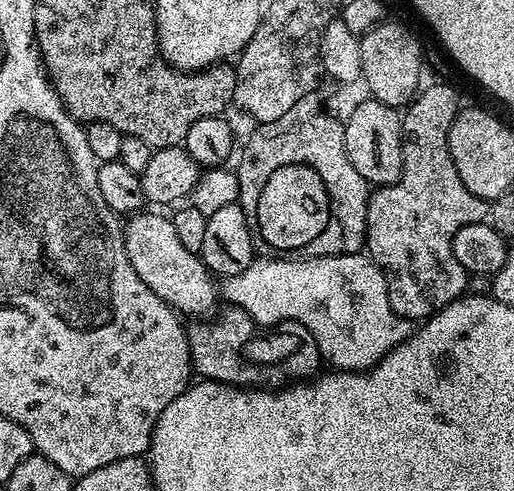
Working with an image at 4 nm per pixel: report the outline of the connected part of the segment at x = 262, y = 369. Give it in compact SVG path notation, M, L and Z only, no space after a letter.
M232 305L222 306L208 321L194 323L187 331L189 356L194 372L202 380L246 389L280 389L308 380L322 370L315 337L298 323L290 321L272 329L259 329L249 314Z

